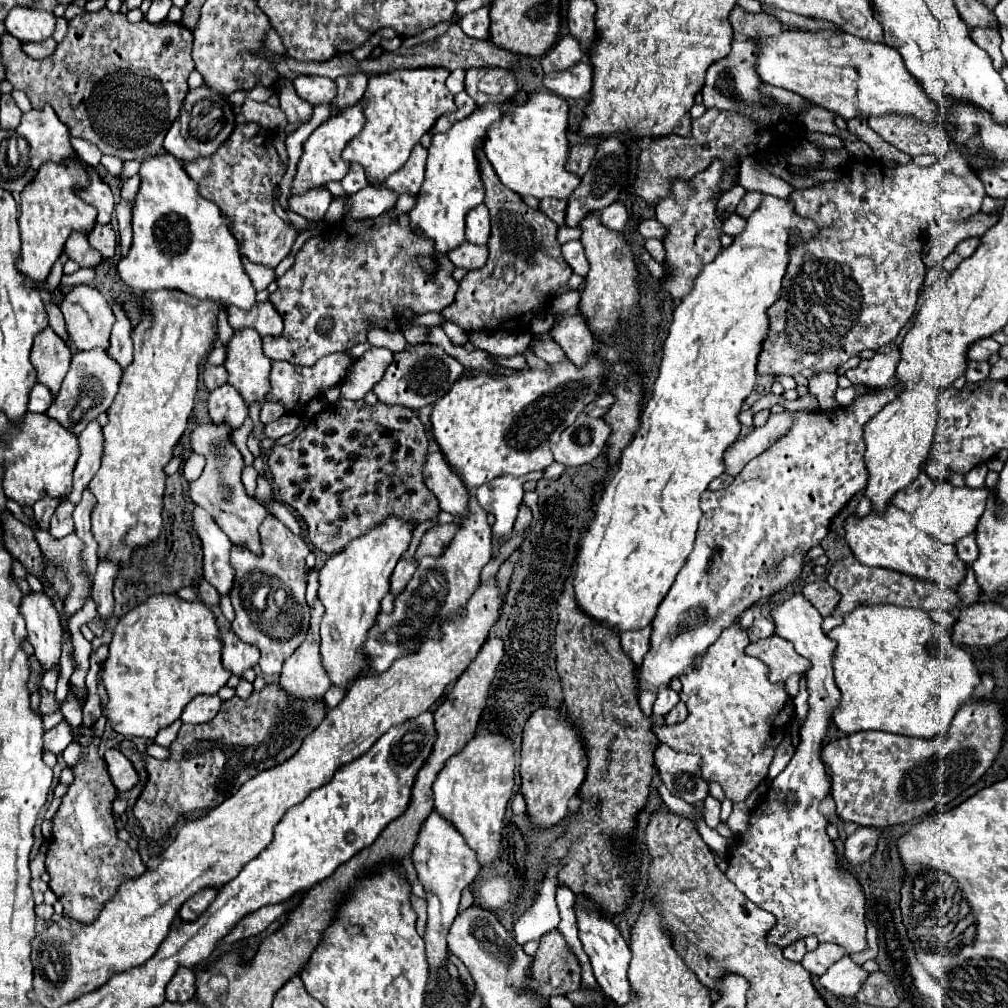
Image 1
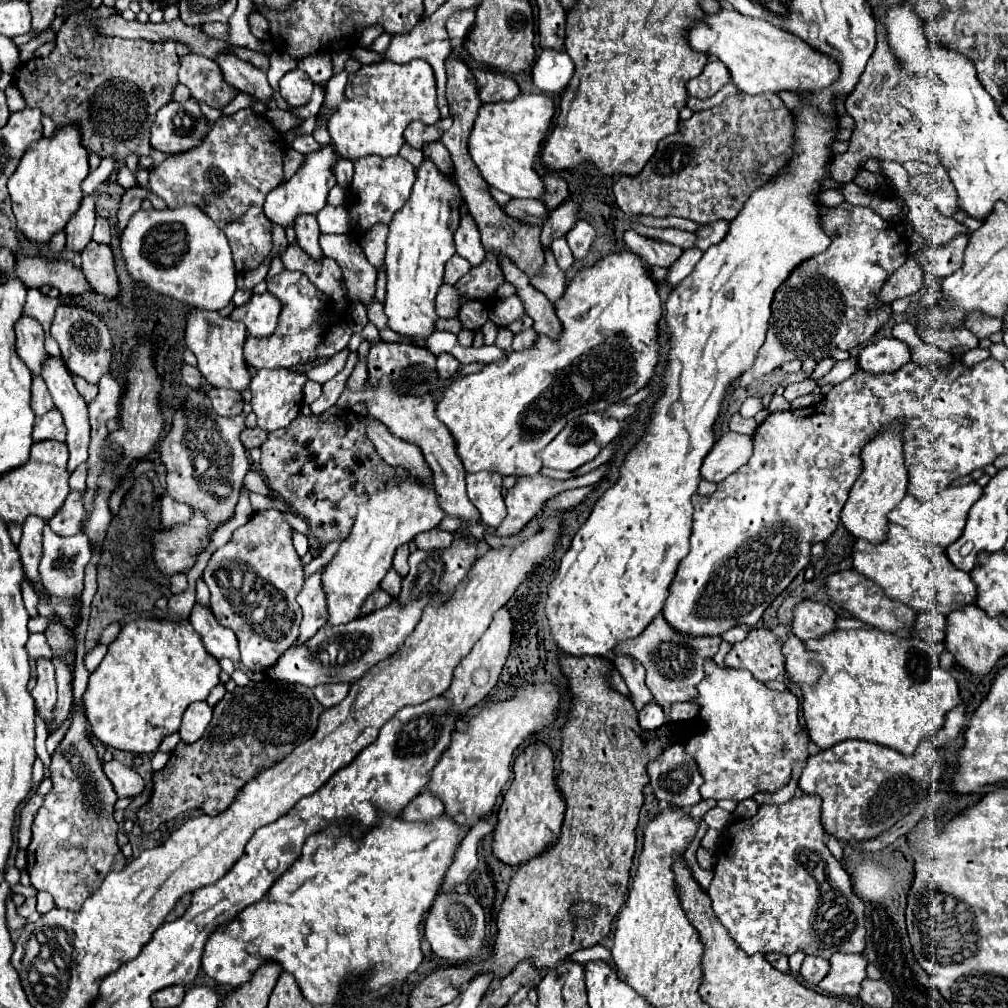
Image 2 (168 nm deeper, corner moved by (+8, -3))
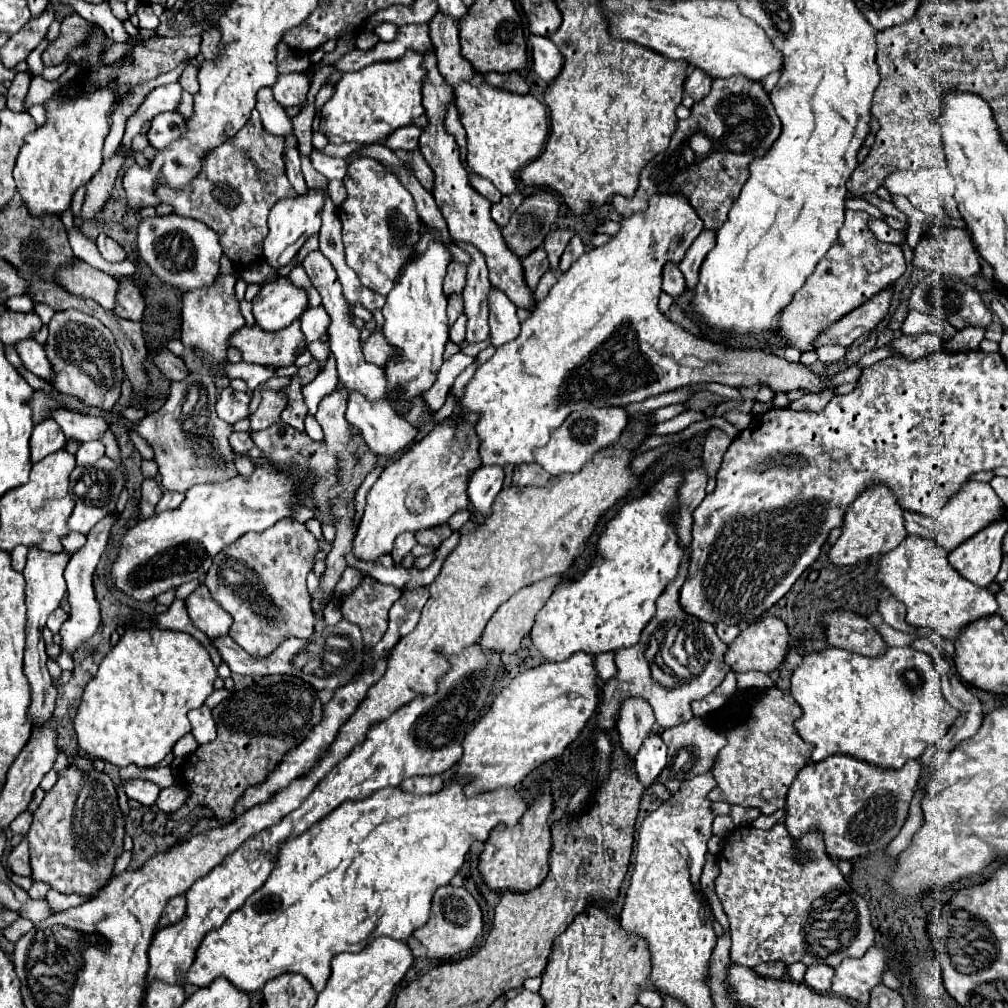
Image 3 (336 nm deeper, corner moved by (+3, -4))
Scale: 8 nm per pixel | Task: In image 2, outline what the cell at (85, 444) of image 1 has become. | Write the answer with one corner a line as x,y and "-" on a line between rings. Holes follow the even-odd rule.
47,356
47,360
43,362
43,370
41,370
41,376
53,396
53,402
57,406
57,410
61,412
63,416
63,424
67,428
67,448
69,448
69,472
73,472
73,468
81,462
87,460
87,448
89,448
89,416
87,416
87,404
85,400
81,398
81,394
77,392
75,384
73,384
73,378
71,374
67,372
63,360
59,360
57,356

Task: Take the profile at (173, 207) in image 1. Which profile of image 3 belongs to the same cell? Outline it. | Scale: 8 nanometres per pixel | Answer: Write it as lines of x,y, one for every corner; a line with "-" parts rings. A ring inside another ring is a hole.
156,215
146,217
138,225
138,253
152,273
182,291
202,289
214,285
214,279
220,275
220,259
224,255
220,237
202,221
194,221
180,215

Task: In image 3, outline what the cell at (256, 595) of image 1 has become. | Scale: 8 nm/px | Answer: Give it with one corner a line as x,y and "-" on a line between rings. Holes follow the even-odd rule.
296,519
280,521
262,533
246,533
230,547
226,547
206,573
206,587
212,599
232,615
234,623
230,627
230,637
252,657
268,657
282,641
288,637
308,639
314,633
314,615
310,609
310,593
306,589
306,575
314,567
314,555
318,551
318,541
306,529
304,523

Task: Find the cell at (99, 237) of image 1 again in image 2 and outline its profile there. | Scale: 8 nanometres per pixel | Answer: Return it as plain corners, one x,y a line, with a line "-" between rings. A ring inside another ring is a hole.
89,242
81,252
81,260
83,260
81,268
89,276
89,282
93,284
95,292
107,298
117,298
119,280
117,280
111,248
105,248
105,244

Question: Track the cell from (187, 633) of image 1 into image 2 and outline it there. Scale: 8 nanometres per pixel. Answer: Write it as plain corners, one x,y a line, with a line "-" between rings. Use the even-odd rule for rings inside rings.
139,618
121,628
119,636
103,658
103,662
91,672
89,686
83,696
85,716
91,726
91,734
105,746
131,752
131,754
153,754
157,752
163,738
179,732
181,716
191,702
207,700
211,688
219,684
219,662
205,650
201,636
189,622
151,620

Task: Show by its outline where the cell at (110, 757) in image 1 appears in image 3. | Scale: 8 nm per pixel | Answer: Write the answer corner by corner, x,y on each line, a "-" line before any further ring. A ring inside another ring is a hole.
126,779
120,785
124,787
124,793
128,795
128,799
136,799
142,805
152,805
160,793
160,787
156,783
144,781
144,779

